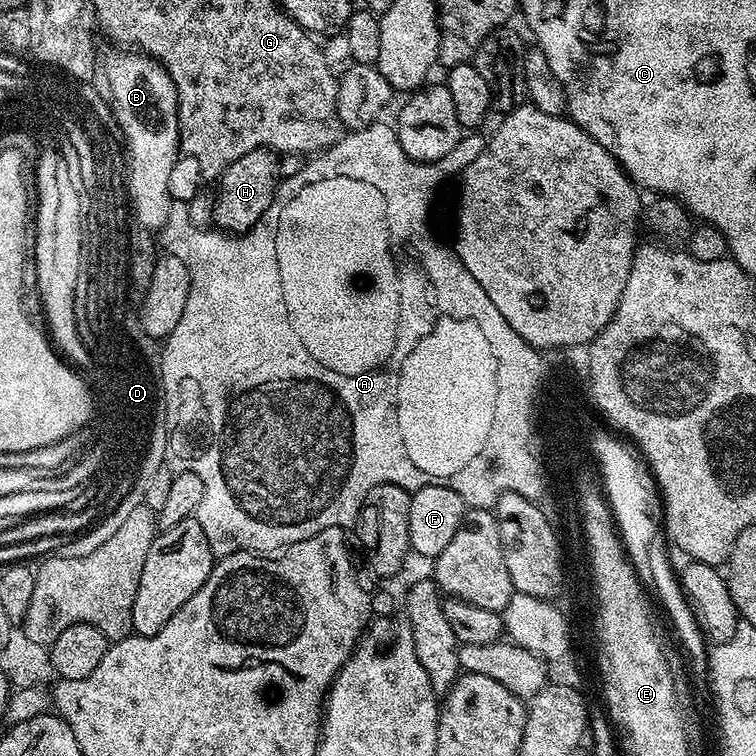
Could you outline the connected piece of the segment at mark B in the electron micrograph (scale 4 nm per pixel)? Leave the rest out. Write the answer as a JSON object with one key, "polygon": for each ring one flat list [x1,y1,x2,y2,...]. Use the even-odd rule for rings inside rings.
{"polygon":[[116,50,104,64,104,76,108,79,107,95,110,97,112,116,128,143,126,153,126,196,130,201,130,212,144,228,158,230,168,221,173,198,170,194,170,170,180,151,180,103,176,87,159,60,139,50]]}

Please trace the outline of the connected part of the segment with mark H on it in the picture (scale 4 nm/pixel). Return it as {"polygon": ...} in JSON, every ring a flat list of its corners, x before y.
{"polygon":[[271,148,250,150,250,154,242,154,238,162,230,162,218,181,220,193,217,191,214,196,215,227,229,234,249,232,258,218,266,214,280,179,280,160]]}

